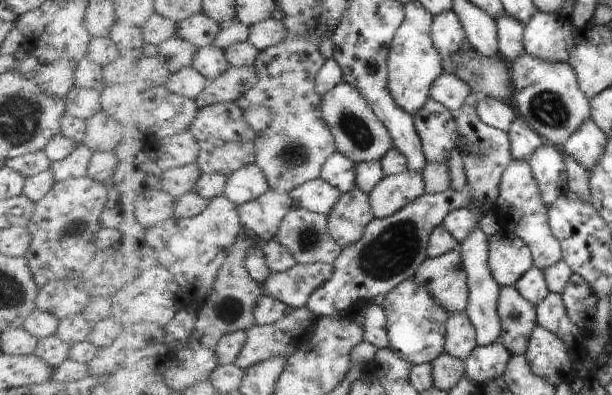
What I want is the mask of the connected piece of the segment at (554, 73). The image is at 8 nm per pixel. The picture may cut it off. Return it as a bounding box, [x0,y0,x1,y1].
[510,53,593,149]

